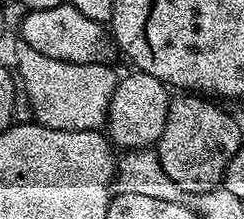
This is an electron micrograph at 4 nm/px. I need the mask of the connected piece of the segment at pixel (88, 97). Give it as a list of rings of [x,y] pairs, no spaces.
[[[25,45],[19,46],[19,48],[16,75],[20,80],[21,90],[30,103],[30,113],[33,122],[40,123],[43,127],[51,127],[61,131],[93,131],[105,128],[106,114],[110,108],[112,93],[116,89],[120,78],[119,72],[113,71],[113,66],[105,63],[65,63],[62,60],[53,60],[52,57],[44,57],[43,54]]]

